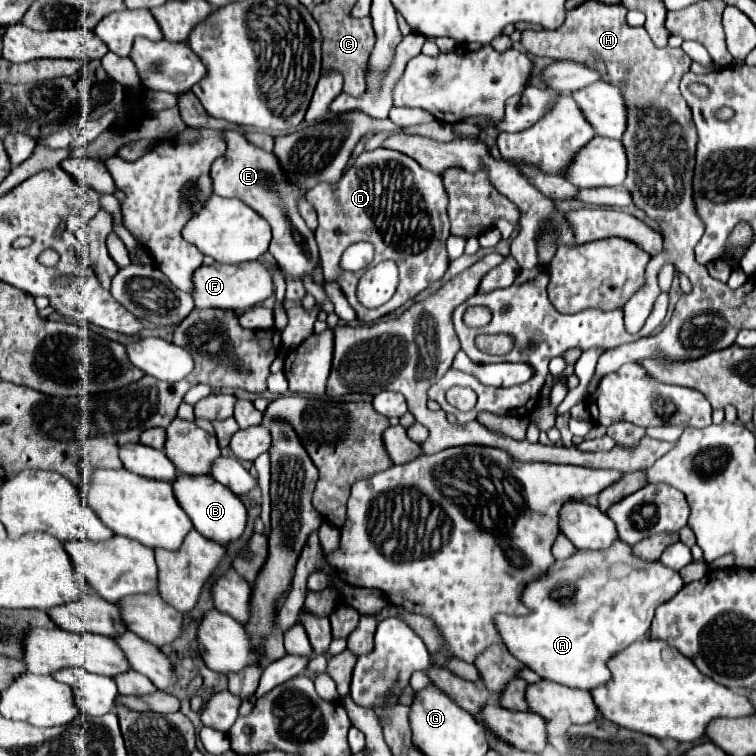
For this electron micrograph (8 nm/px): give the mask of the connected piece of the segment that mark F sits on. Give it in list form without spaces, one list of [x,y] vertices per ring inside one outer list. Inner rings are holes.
[[[261,261],[239,263],[239,265],[201,265],[193,273],[193,291],[195,307],[219,307],[219,309],[235,309],[237,313],[247,311],[255,305],[261,305],[267,297],[273,295],[273,279],[271,271]]]

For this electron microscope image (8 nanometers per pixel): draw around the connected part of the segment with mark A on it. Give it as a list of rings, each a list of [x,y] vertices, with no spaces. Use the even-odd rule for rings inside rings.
[[[617,539],[609,549],[577,549],[569,559],[555,561],[543,577],[531,581],[521,593],[521,601],[531,613],[523,617],[499,613],[495,617],[495,627],[507,651],[541,679],[589,691],[609,681],[611,673],[607,669],[607,659],[629,647],[633,641],[645,637],[655,609],[675,597],[681,587],[683,581],[677,571],[665,567],[661,561],[645,561],[633,555],[631,545]]]

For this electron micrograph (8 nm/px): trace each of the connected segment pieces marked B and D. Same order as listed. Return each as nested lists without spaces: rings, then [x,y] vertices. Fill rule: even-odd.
[[[177,475],[175,481],[171,481],[173,493],[181,505],[181,509],[189,515],[193,527],[207,539],[213,539],[221,545],[227,545],[229,541],[241,537],[247,521],[247,511],[239,497],[231,493],[227,487],[219,485],[209,475]]]
[[[375,149],[369,153],[361,153],[357,157],[357,161],[353,163],[351,169],[347,169],[341,179],[331,185],[331,183],[319,183],[315,185],[309,193],[307,193],[307,201],[313,205],[313,209],[319,215],[319,227],[315,233],[317,245],[319,245],[319,253],[321,253],[321,261],[323,261],[323,271],[325,271],[325,279],[337,279],[343,289],[345,289],[345,297],[349,301],[349,305],[355,309],[357,319],[361,323],[371,323],[377,321],[379,317],[399,309],[401,305],[405,305],[409,299],[413,299],[415,295],[419,295],[423,289],[427,289],[431,283],[439,281],[443,277],[443,273],[447,271],[447,253],[445,253],[445,241],[450,233],[450,221],[445,209],[447,209],[447,193],[443,189],[443,181],[441,175],[435,175],[427,169],[423,169],[415,159],[399,153],[399,151],[389,151],[389,149]],[[415,191],[417,191],[417,199],[421,201],[421,205],[415,205]],[[357,241],[369,241],[375,245],[375,259],[371,265],[377,265],[379,261],[385,259],[393,259],[399,267],[399,285],[397,285],[397,293],[393,295],[393,299],[389,299],[385,305],[377,307],[377,309],[367,309],[363,307],[357,297],[355,297],[355,289],[357,289],[357,281],[363,275],[363,271],[357,273],[345,273],[339,269],[339,257],[343,255],[343,251]]]

